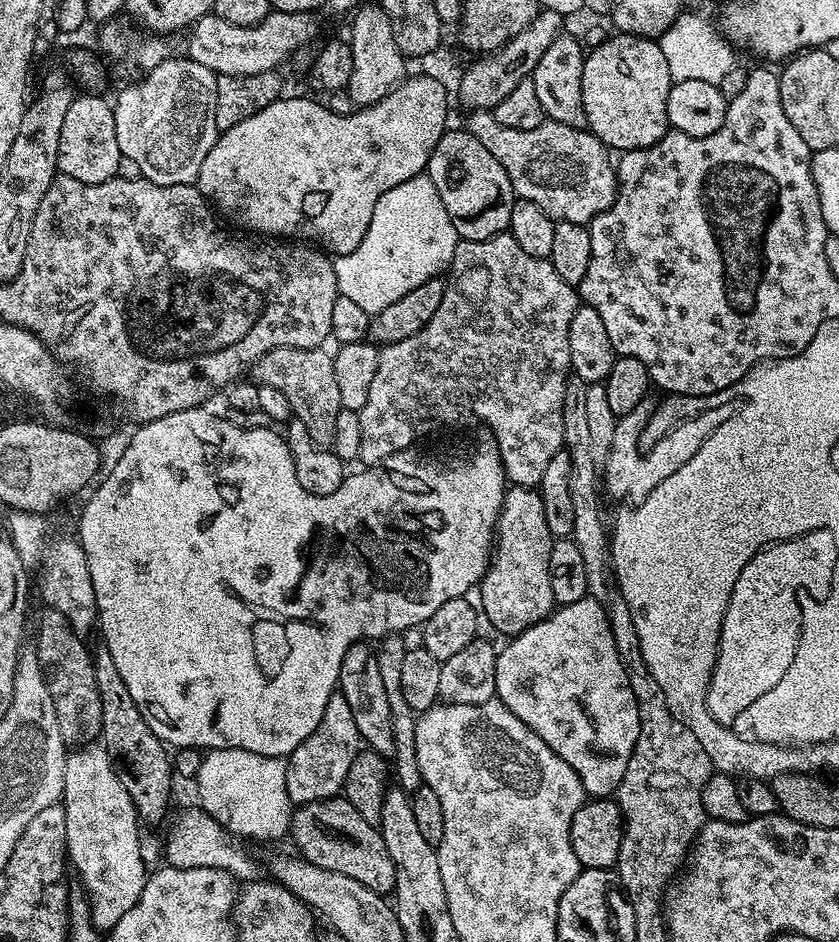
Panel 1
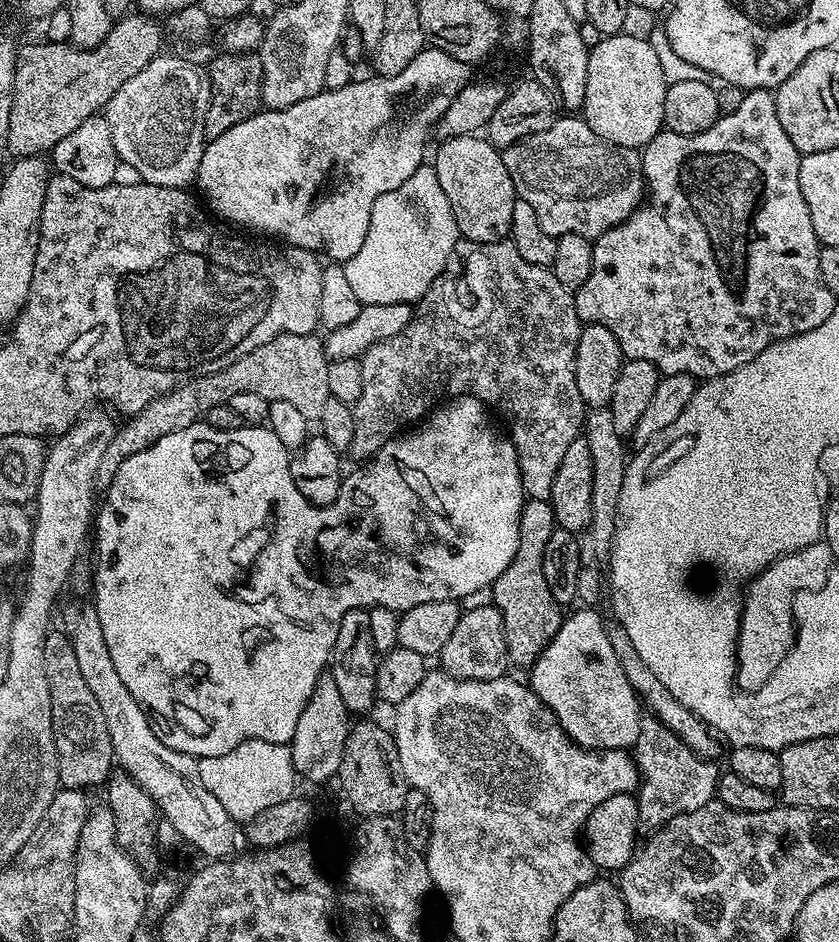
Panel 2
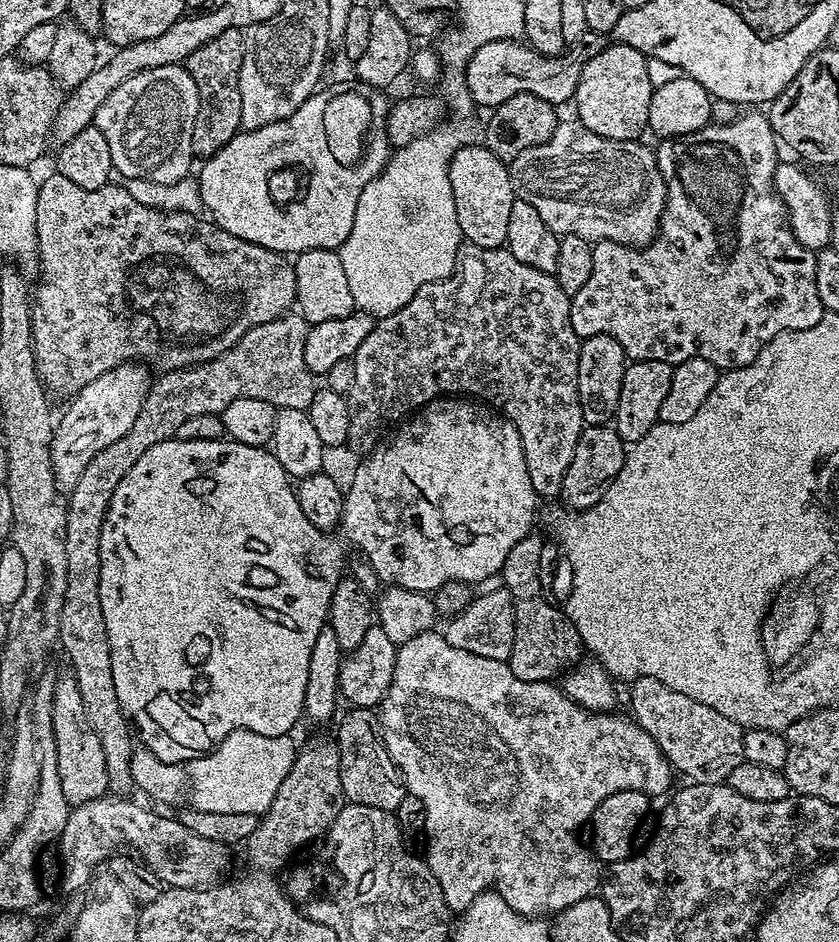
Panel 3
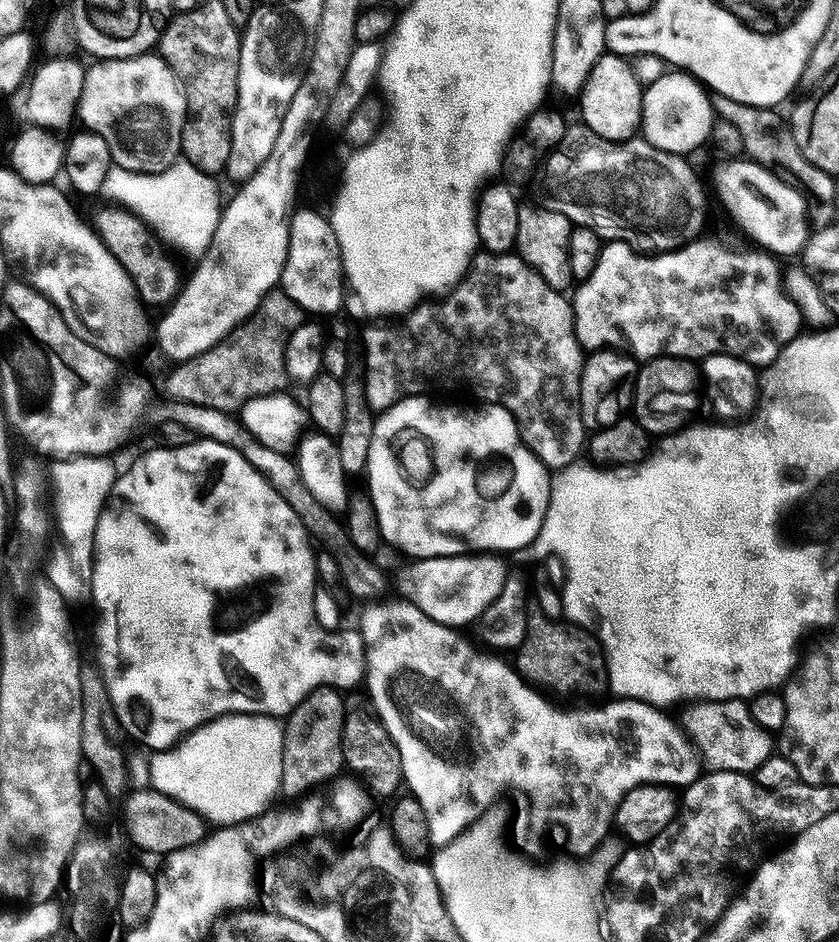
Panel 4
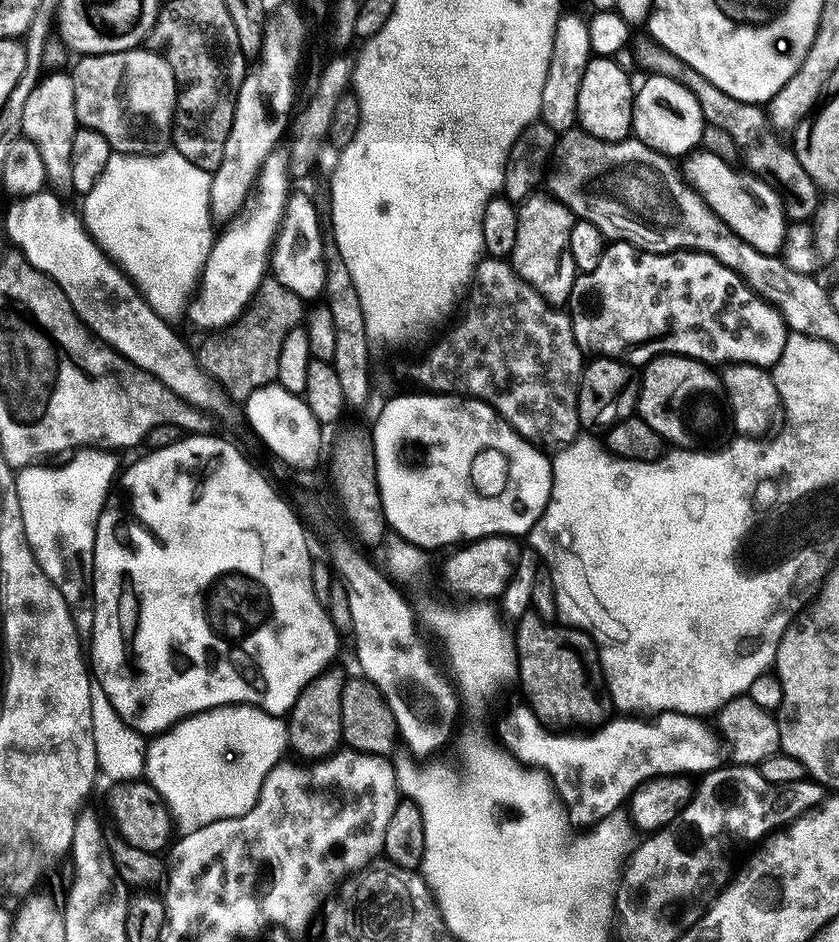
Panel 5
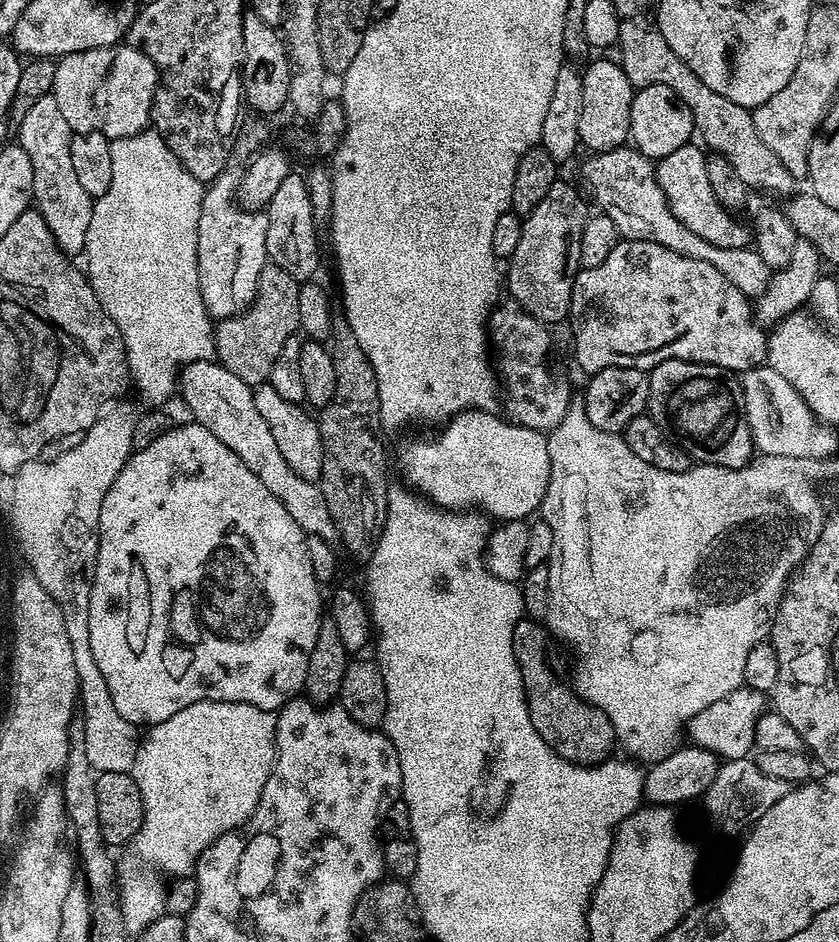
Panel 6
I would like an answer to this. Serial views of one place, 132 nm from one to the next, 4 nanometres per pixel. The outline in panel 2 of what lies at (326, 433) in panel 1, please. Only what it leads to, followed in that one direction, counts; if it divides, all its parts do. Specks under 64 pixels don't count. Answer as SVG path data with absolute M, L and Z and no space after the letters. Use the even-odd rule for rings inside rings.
M284 332L278 338L250 350L250 354L238 358L233 364L222 370L211 372L205 376L196 376L193 380L185 380L183 384L177 384L166 394L154 398L154 402L147 404L139 414L125 419L124 425L121 423L117 427L106 450L102 450L102 454L98 456L95 487L100 490L109 488L114 482L114 474L118 474L118 470L126 462L126 458L130 458L130 454L136 454L138 450L148 447L153 441L166 434L189 428L190 425L203 421L208 412L214 410L214 406L226 404L230 398L234 398L234 394L259 394L270 402L290 402L308 421L319 421L326 398L332 396L326 375L329 363L328 355L324 353L323 339L319 335L286 334Z

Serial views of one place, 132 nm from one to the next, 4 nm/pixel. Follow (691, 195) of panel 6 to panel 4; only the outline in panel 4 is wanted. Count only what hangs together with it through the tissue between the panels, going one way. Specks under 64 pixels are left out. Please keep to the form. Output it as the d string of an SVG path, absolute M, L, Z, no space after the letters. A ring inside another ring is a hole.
M732 158L716 172L716 188L720 191L720 200L732 211L732 216L744 227L744 232L748 236L753 236L757 240L755 243L761 249L767 250L777 257L792 256L803 253L806 242L810 235L810 213L808 201L803 194L787 184L783 178L776 175L771 168L763 168L754 160L747 158Z

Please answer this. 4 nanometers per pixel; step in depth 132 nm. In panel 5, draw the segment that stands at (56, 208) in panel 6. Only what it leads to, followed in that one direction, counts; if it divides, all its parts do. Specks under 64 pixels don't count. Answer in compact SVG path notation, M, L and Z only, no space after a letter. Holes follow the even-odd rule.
M67 71L49 72L41 78L23 107L22 136L38 148L42 166L45 167L46 181L53 189L71 189L70 145L78 127L74 110L74 82Z

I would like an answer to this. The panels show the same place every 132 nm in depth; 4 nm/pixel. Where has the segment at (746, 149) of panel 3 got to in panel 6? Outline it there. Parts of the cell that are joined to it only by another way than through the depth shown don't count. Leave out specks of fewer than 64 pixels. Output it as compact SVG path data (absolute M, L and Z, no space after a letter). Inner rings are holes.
M621 239L620 243L614 246L614 250L610 250L606 262L601 262L599 266L593 268L581 268L576 273L572 283L568 320L570 325L572 324L572 344L576 347L576 364L584 371L584 374L601 372L614 366L651 370L667 360L688 360L691 364L713 364L730 373L743 374L749 372L751 368L761 367L768 358L768 336L765 329L756 323L754 308L749 297L743 296L738 290L738 286L734 286L726 278L726 274L714 270L714 266L710 266L710 262L683 256L666 246L658 246L654 242L645 240Z

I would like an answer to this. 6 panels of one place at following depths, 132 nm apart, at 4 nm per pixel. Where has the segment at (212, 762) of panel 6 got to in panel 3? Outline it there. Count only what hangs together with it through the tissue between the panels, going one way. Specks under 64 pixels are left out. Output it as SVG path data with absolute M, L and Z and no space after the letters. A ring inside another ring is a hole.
M245 728L231 732L211 752L193 759L190 768L190 800L201 812L222 814L263 814L274 802L278 786L288 777L296 760L293 737L254 734Z

